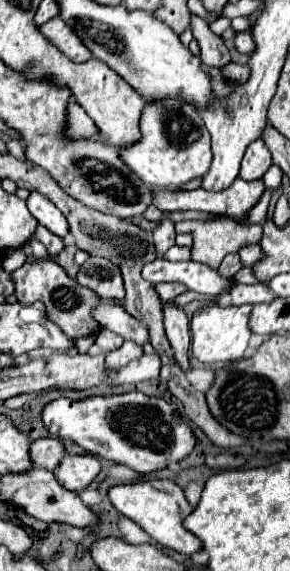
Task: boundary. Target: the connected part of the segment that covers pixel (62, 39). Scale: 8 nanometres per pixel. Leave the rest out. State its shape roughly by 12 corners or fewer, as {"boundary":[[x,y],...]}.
{"boundary":[[60,17],[40,27],[74,63],[86,63],[92,53]]}

